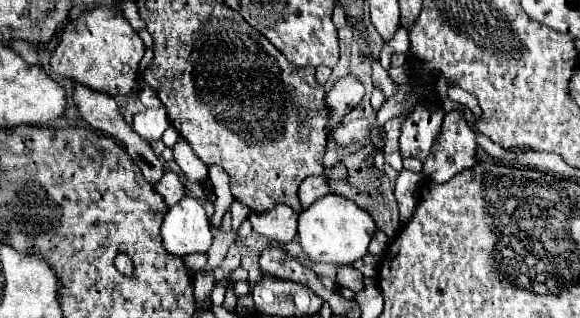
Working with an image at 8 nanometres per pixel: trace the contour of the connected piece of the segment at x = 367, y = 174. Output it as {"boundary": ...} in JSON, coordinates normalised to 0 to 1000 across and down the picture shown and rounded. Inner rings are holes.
{"boundary":[[[647,519],[605,531],[605,582],[578,582],[578,601],[571,607],[626,651],[667,745],[678,752],[684,739],[691,708],[688,651],[664,538]]]}

